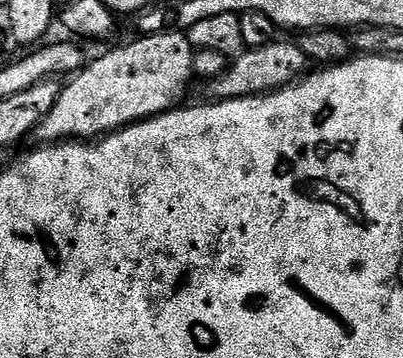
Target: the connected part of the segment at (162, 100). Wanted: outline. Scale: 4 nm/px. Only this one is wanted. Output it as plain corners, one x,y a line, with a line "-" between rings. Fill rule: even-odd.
165,31
134,37
131,43
114,47
91,63
89,60
67,82
71,83
61,88
52,113
48,113
48,117
38,126
37,142
53,145
75,137
82,141
94,141
113,135
131,123
155,119
157,115
175,110
183,102
181,99
190,87
190,79
195,78
195,50
186,33

